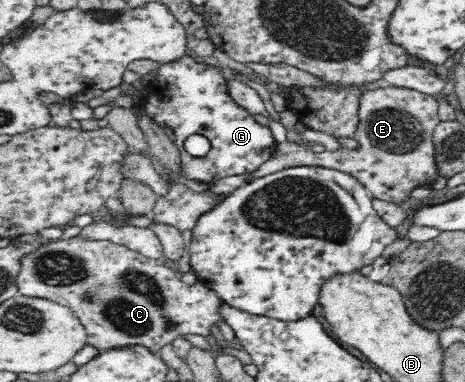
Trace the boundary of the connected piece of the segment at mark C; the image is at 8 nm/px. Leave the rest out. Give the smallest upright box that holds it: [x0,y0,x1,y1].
[17,237,227,356]

